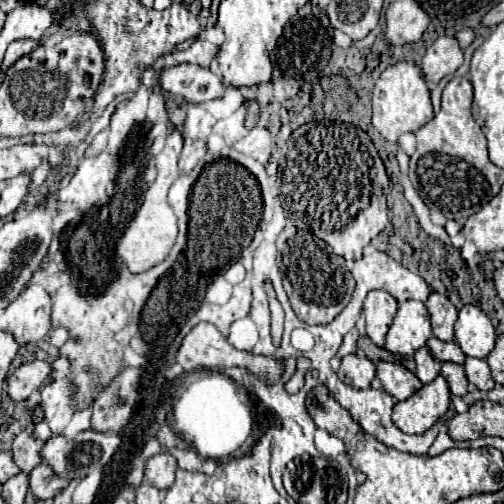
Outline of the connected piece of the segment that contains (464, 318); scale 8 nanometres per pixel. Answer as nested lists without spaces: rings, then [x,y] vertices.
[[[463,306],[455,322],[455,340],[467,356],[487,358],[495,348],[495,328],[487,314],[477,306]]]

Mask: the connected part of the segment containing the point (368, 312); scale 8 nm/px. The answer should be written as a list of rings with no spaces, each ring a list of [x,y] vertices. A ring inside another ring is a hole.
[[[373,290],[365,298],[363,314],[367,320],[367,336],[379,348],[385,346],[385,336],[395,318],[395,310],[397,310],[395,298],[383,290]]]

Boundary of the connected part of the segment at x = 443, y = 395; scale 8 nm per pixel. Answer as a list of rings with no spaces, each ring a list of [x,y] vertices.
[[[443,376],[417,390],[409,400],[393,408],[393,422],[405,434],[425,434],[437,424],[451,404],[451,392]]]

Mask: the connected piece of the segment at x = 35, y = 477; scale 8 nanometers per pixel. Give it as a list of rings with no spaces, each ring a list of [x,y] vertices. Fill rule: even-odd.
[[[39,464],[29,474],[29,488],[37,500],[53,500],[69,486],[71,478],[55,478],[47,464]]]

